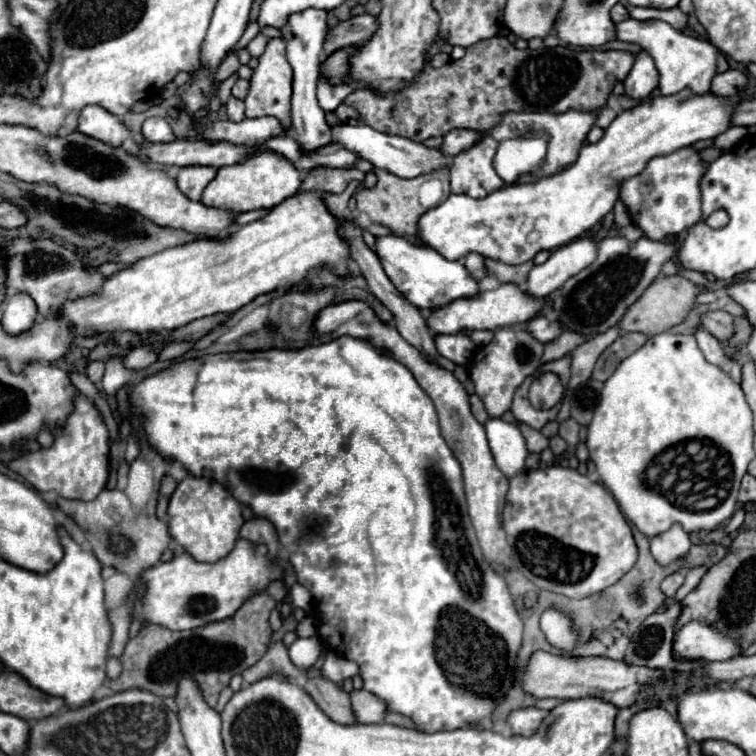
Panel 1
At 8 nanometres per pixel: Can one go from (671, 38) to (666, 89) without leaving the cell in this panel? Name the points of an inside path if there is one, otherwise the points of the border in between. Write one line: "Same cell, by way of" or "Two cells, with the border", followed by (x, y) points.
Same cell, by way of (661, 39)

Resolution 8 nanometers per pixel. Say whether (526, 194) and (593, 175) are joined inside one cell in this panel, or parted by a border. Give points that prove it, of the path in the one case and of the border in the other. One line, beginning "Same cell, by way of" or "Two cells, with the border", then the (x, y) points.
Same cell, by way of (559, 191), (594, 188)

